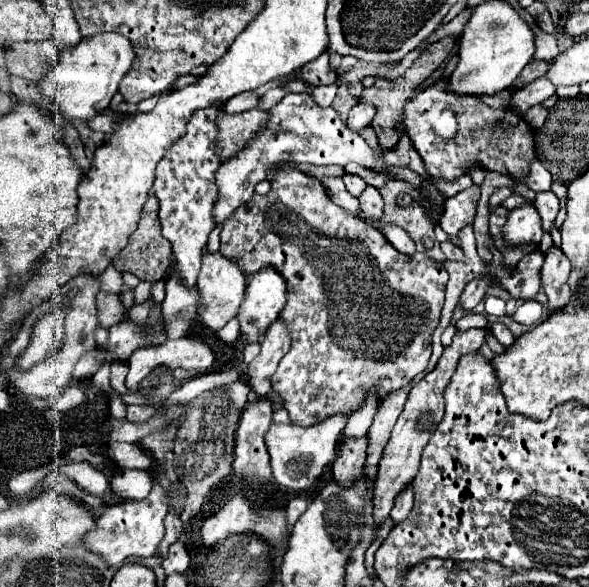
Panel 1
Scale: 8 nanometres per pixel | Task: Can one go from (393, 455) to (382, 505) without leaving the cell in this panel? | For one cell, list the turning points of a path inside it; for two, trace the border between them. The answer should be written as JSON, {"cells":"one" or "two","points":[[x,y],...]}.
{"cells":"one","points":[[386,478]]}

